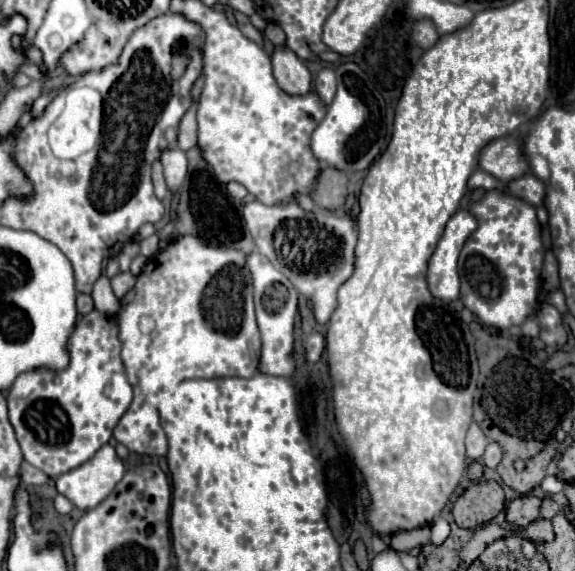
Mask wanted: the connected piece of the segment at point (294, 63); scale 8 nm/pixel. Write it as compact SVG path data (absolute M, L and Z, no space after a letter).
M276 47L272 53L274 77L286 93L304 95L310 91L310 71L288 47Z

